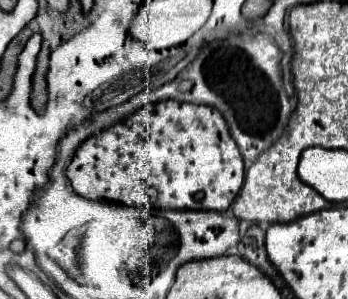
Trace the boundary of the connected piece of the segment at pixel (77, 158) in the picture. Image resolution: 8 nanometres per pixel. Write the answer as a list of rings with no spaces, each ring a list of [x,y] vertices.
[[[160,101],[88,137],[74,153],[66,171],[72,189],[94,201],[112,201],[146,209],[208,209],[226,211],[244,181],[244,163],[230,137],[224,117],[210,105]]]

